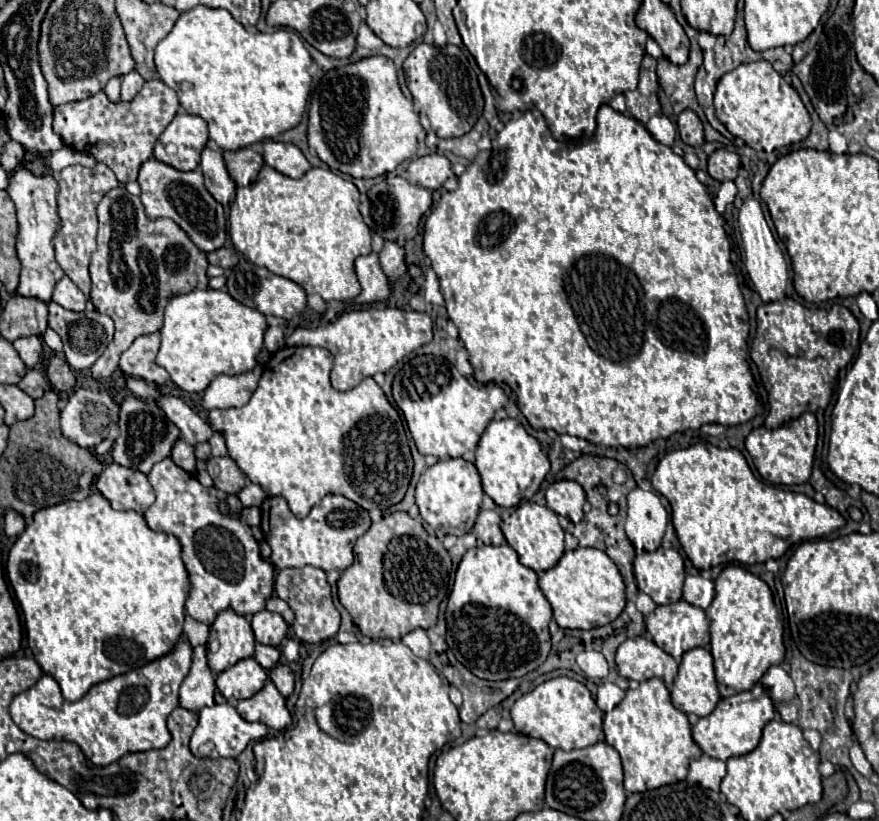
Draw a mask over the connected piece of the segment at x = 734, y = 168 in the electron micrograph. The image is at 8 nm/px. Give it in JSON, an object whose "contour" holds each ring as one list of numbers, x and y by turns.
{"contour":[[716,150,708,158,708,174,714,180,734,180,740,170,740,156,730,150]]}

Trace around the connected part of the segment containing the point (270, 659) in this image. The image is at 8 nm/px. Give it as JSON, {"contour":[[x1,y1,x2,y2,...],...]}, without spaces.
{"contour":[[256,644,256,652,254,652,254,660,262,666,262,668,266,668,266,670,270,670,270,668,274,668,276,664,278,664,278,660,280,660,280,652,274,648,274,646,264,646,264,644]]}

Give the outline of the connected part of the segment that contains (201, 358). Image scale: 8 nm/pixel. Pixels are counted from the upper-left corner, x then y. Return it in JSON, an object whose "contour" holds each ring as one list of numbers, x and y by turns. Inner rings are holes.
{"contour":[[212,288,192,290,188,294,174,296,166,306,164,324,160,330,162,346,158,350,156,364,162,366,170,374,170,380,184,392,188,394,204,392,216,376,220,374,232,376,232,374,248,372,256,366,256,356,264,348,264,330,266,330,266,318,258,310,236,302,228,292,212,290]]}

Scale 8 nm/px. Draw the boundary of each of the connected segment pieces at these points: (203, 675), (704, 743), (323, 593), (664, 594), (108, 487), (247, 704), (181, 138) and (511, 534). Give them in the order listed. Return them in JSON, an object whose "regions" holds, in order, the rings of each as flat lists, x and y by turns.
{"regions":[[[196,646,190,674,184,678,180,686,180,706,194,712,206,706,214,706,214,680,216,676,210,672,206,662,206,648]],[[756,684,752,690,722,698,710,716,700,718,700,722,692,726,692,738,702,748,704,754,724,762,732,756,742,756,752,752,762,738,764,724,772,718,774,718,772,700,768,698,768,692,760,684]],[[284,568,276,572,276,582,274,582,276,596,288,602,288,606,294,610,296,618,292,624,294,634,304,640,304,642,324,642,330,640,338,634,340,628,340,612,332,604,330,596,330,584,326,582,326,572,320,568]],[[674,548,640,554,634,560,634,576,640,592,648,594,656,604,672,604,682,598,684,560]],[[116,462,102,470,96,480,96,488,114,510,134,510,144,514,154,502,154,490,148,476]],[[266,680,264,688,252,698,240,700,236,710,244,720,264,722,274,730,282,730,292,724,292,716,286,708,286,700,278,692,278,688,272,684,272,680]],[[180,112,160,134,154,146,154,158,180,172,190,172,198,168,206,142,208,124,200,116]],[[524,500,514,508,514,512,502,522,502,532,508,544,518,552,520,562,534,572,544,572,556,566,564,552,564,530,558,524,558,514,532,500]]]}

